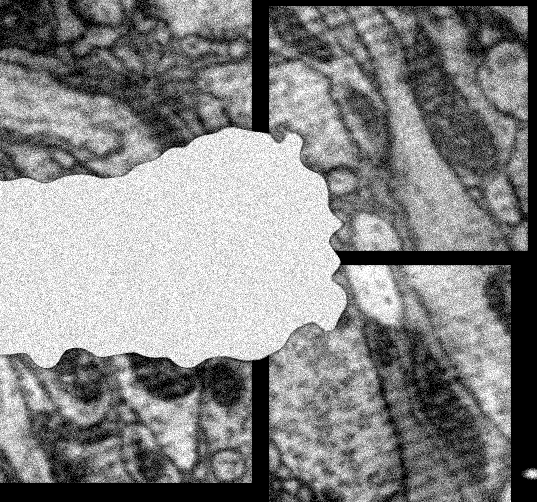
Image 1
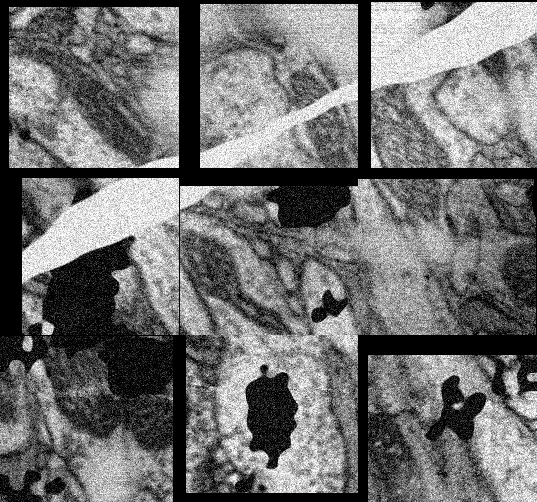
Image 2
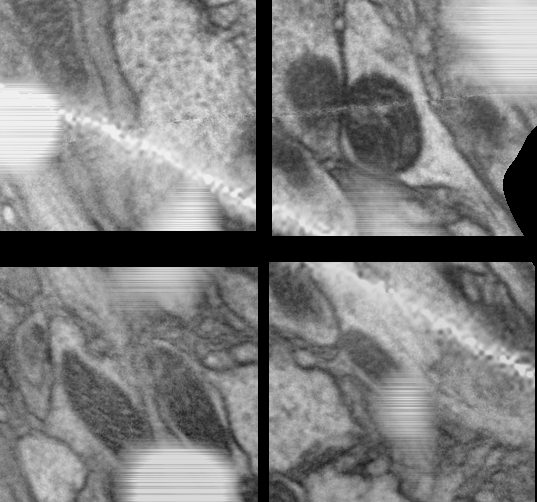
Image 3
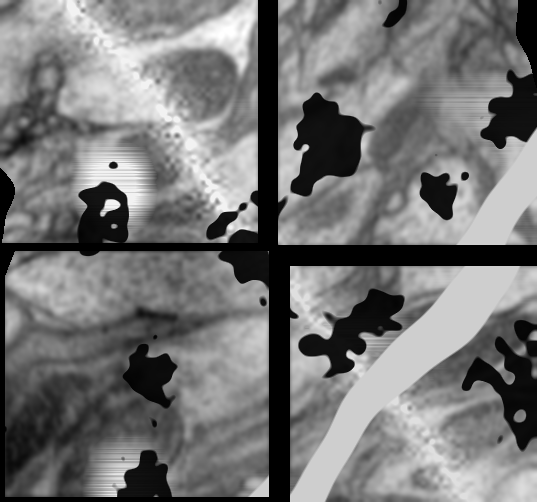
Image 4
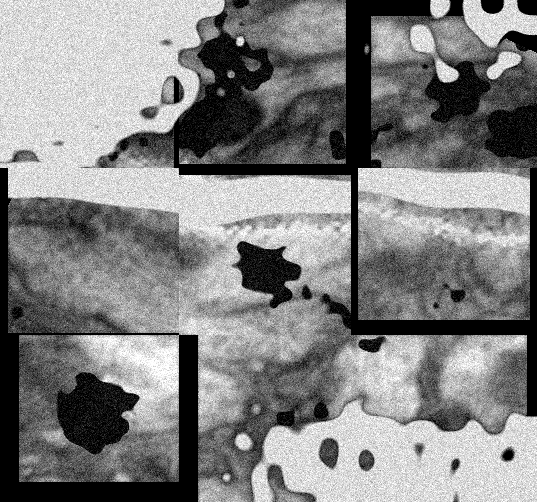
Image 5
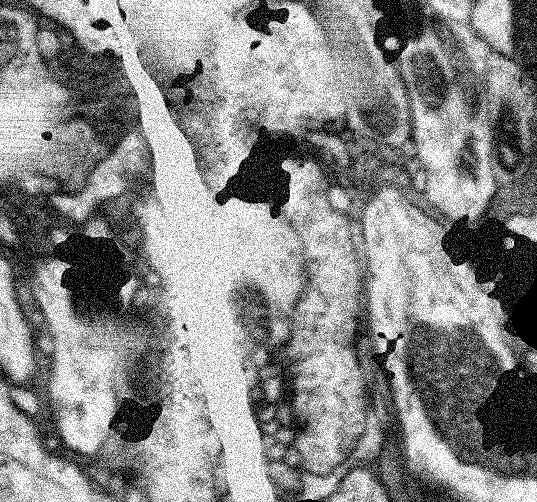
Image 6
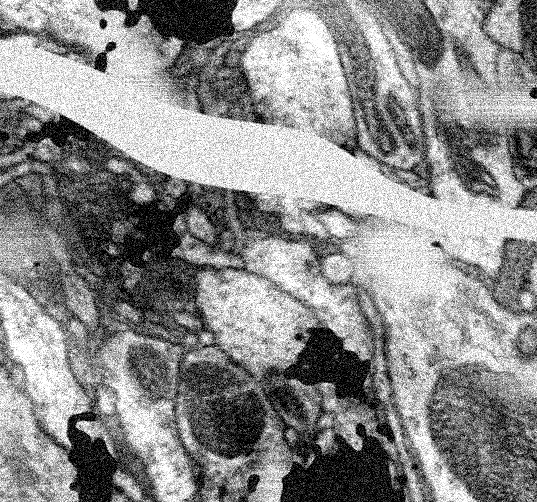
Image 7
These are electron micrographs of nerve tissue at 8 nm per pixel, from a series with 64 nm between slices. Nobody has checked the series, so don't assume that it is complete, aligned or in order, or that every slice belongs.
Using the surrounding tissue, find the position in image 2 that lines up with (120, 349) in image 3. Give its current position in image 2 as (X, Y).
(383, 228)

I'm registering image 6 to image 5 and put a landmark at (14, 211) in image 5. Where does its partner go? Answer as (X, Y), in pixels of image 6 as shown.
(293, 473)

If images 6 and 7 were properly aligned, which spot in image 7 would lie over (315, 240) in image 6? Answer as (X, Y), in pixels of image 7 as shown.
(319, 304)

